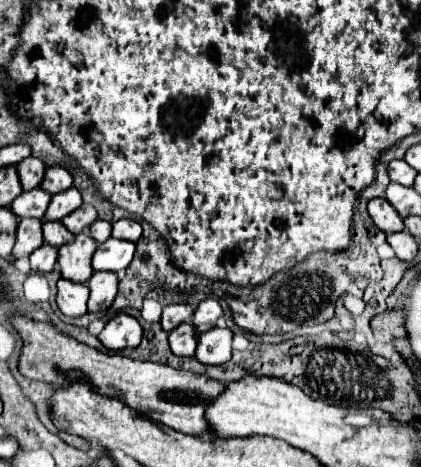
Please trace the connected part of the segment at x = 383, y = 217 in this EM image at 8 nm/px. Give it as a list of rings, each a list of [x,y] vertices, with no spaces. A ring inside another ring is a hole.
[[[373,198],[367,208],[369,208],[369,214],[371,214],[371,218],[379,230],[389,234],[389,232],[397,232],[397,230],[405,228],[403,218],[385,198]]]

